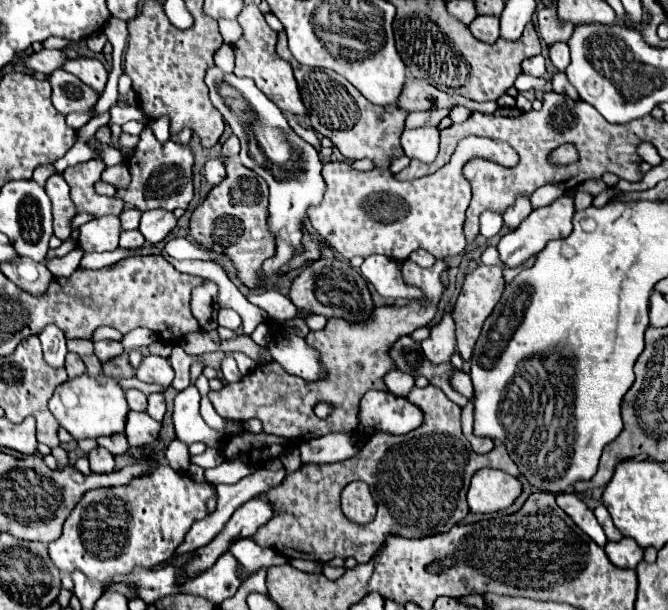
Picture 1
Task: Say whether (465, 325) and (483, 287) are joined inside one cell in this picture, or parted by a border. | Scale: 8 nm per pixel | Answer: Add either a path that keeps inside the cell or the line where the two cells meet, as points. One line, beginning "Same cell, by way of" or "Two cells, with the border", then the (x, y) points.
Same cell, by way of (476, 319)

